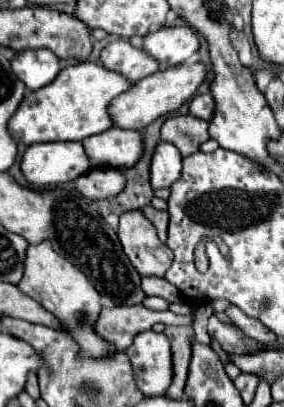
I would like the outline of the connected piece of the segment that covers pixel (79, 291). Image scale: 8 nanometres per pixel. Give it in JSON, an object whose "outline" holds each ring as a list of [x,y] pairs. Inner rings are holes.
{"outline":[[[49,240],[27,248],[25,274],[17,288],[29,294],[33,300],[37,300],[45,310],[49,310],[59,320],[63,332],[69,334],[79,344],[81,360],[83,358],[105,358],[115,352],[113,350],[115,346],[95,332],[95,322],[103,308],[99,292],[91,286],[91,282],[87,280],[87,276],[83,276],[83,272],[79,272],[73,264],[69,264],[69,260],[65,260],[53,250]]]}

